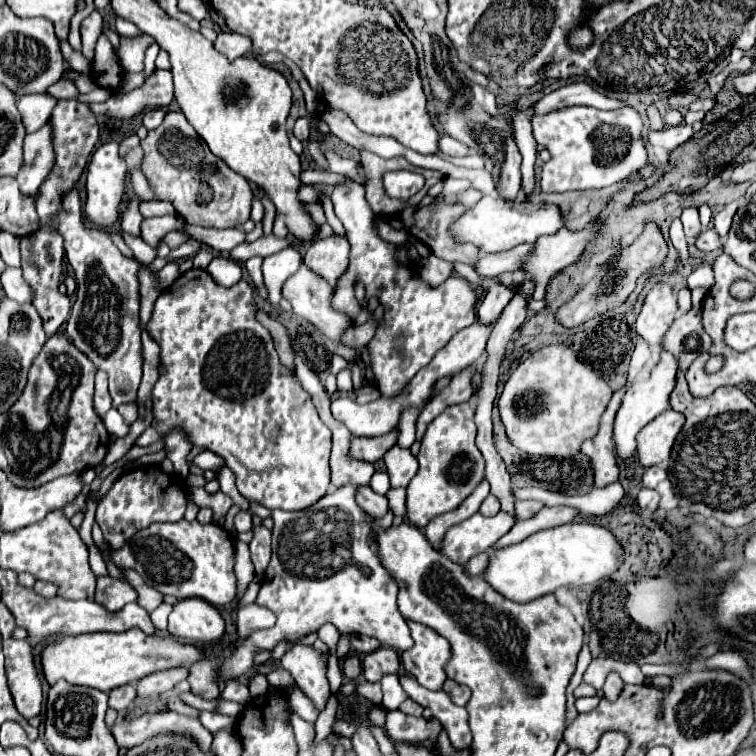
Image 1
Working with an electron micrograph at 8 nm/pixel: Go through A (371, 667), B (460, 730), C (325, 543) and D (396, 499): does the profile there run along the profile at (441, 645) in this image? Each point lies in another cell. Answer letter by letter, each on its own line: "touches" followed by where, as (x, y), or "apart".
A: touches (400, 662)
B: touches (419, 683)
C: touches (411, 637)
D: apart

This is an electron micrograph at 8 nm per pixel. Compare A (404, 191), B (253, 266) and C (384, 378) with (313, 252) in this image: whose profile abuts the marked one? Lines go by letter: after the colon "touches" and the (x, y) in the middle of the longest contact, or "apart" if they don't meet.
A: apart
B: apart
C: touches (348, 259)

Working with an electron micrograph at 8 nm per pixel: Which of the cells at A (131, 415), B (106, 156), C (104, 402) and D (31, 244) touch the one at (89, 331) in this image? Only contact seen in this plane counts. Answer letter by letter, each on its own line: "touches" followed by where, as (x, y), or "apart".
A: touches (126, 402)
B: touches (90, 222)
C: touches (108, 386)
D: touches (62, 242)

